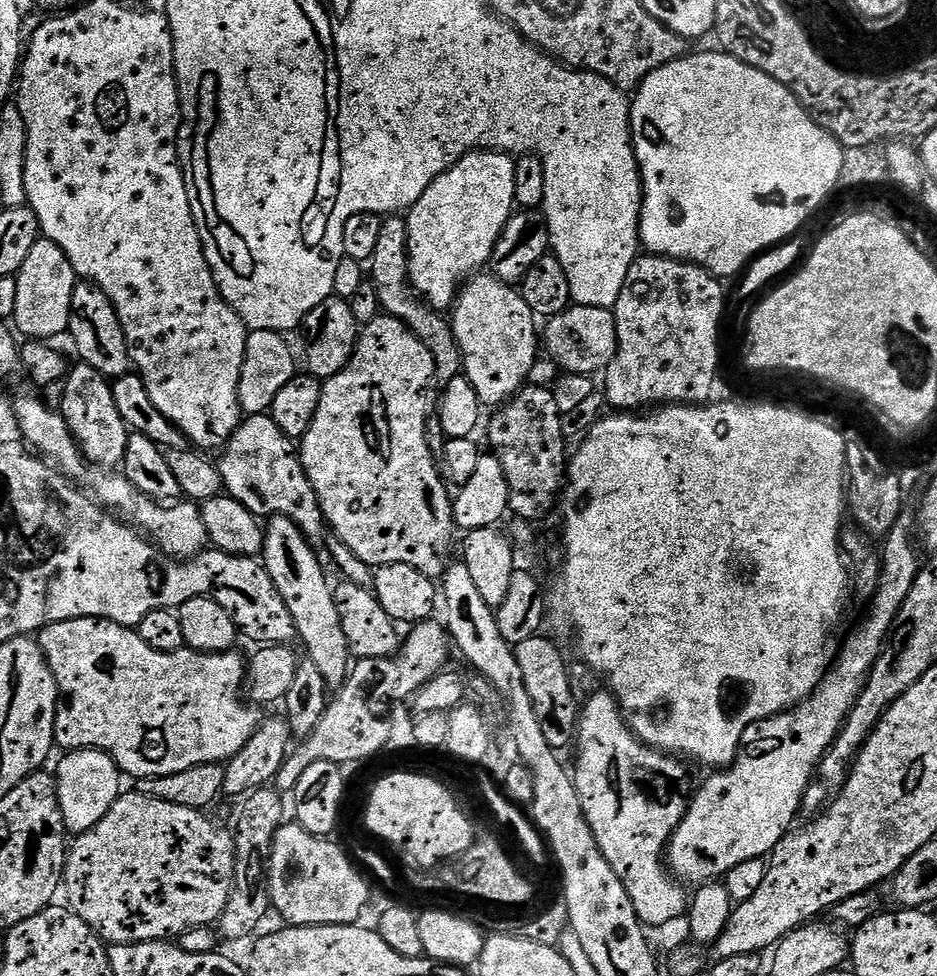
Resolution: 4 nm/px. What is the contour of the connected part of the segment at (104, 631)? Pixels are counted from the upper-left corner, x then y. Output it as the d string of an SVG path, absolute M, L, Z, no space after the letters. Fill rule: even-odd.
M94 618L63 620L57 624L51 624L40 629L38 639L48 665L52 673L56 675L56 685L60 688L60 702L56 705L55 743L59 747L61 744L61 749L64 750L96 748L99 752L111 756L112 761L120 767L125 777L137 776L137 781L143 782L153 780L156 776L178 774L182 770L190 770L199 764L224 764L232 760L234 754L238 754L238 750L242 750L242 746L246 746L246 742L250 742L252 735L260 729L261 709L246 699L246 660L245 657L243 659L239 656L239 651L194 652L187 646L178 649L177 652L154 650L154 646L146 646L146 642L142 642L136 628L127 628L109 620L95 620Z

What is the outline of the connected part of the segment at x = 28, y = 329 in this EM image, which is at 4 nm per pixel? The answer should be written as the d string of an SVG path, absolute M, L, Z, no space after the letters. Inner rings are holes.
M43 238L37 240L34 250L26 254L26 262L22 262L16 273L18 286L18 306L14 317L15 327L20 327L19 335L32 340L51 341L51 336L65 335L70 322L70 298L78 283L76 271L70 266L66 254L54 242Z

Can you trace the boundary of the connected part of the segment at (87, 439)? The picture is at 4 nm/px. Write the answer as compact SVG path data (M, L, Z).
M80 362L77 365L65 379L65 397L58 411L89 464L105 470L119 469L124 462L130 435L128 423L122 418L116 404L109 377L103 376L89 364Z

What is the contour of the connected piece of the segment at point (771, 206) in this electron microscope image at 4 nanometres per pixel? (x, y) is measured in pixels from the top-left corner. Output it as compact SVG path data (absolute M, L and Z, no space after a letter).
M723 50L716 52L696 52L670 62L654 74L650 74L631 97L632 106L632 145L638 158L640 180L644 183L644 201L640 211L640 242L645 253L653 256L668 256L670 259L688 261L711 272L717 278L743 273L748 265L762 252L783 244L789 236L795 236L800 228L820 207L824 199L837 190L843 170L845 147L839 144L830 133L812 120L812 116L794 98L786 86L774 78L746 66L738 58Z

